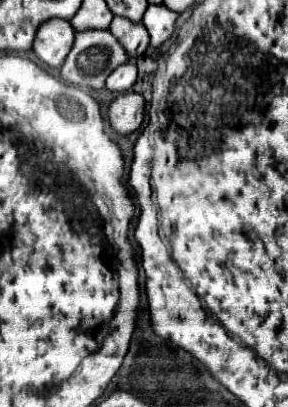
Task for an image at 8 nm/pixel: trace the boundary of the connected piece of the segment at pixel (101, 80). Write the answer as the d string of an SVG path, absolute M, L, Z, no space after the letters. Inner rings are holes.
M84 30L84 32L76 32L74 46L66 62L62 64L62 78L74 86L88 86L98 90L98 88L104 88L110 72L126 62L130 62L130 58L126 56L126 50L122 48L122 44L114 40L110 30Z

